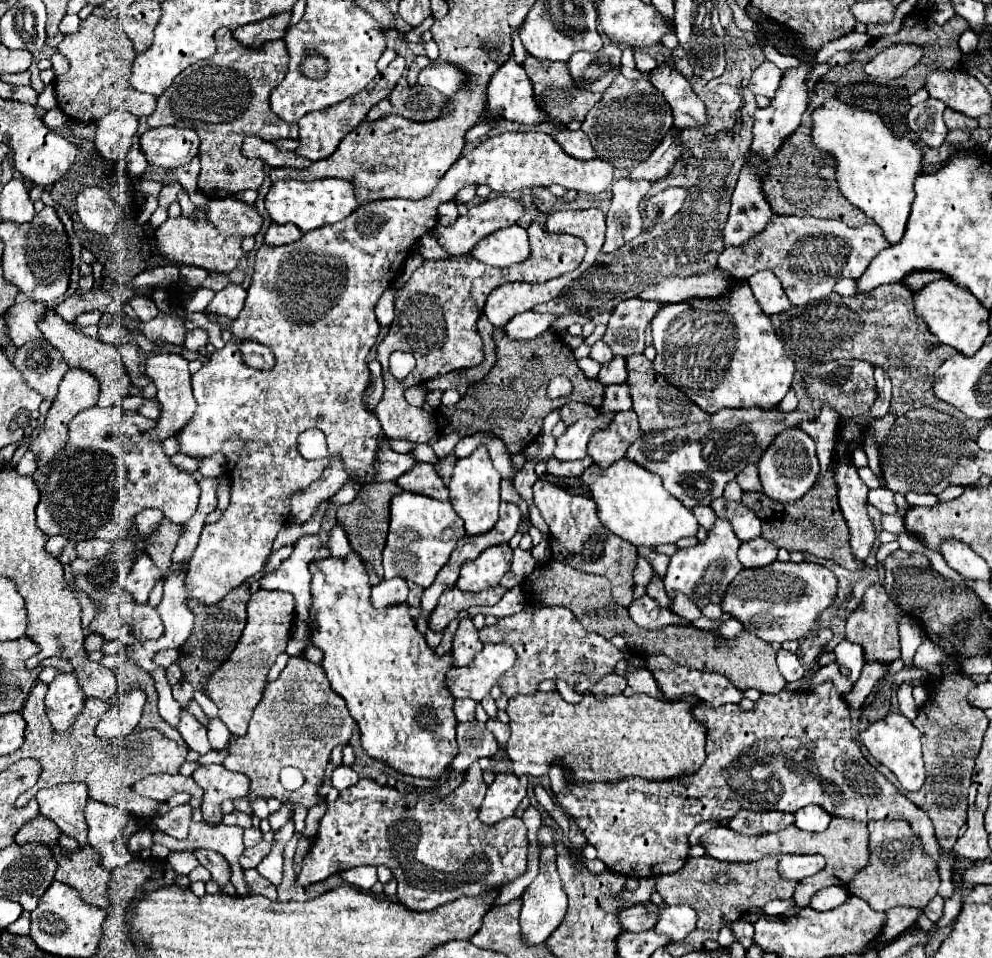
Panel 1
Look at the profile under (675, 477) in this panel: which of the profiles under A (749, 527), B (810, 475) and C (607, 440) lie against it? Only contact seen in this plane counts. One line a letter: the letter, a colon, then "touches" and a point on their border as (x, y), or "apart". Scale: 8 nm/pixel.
A: touches (715, 498)
B: touches (773, 440)
C: touches (632, 444)

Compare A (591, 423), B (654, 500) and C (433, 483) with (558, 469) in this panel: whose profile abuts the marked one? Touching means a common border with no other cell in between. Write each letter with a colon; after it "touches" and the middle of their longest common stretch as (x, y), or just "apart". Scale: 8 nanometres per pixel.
A: touches (569, 460)
B: touches (586, 469)
C: apart

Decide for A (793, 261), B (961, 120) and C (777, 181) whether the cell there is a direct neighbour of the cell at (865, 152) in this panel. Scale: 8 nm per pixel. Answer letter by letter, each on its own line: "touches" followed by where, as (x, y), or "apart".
A: touches (882, 232)
B: apart
C: touches (836, 179)

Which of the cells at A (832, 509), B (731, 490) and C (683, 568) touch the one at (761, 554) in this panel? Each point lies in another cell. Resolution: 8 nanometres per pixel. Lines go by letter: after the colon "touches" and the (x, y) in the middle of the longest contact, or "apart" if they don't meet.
A: touches (769, 541)
B: apart
C: touches (738, 557)

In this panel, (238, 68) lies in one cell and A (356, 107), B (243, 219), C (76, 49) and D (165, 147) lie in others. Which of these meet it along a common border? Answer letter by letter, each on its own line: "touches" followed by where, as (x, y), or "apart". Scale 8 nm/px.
A: touches (298, 130)
B: touches (222, 197)
C: touches (154, 109)
D: touches (185, 127)

